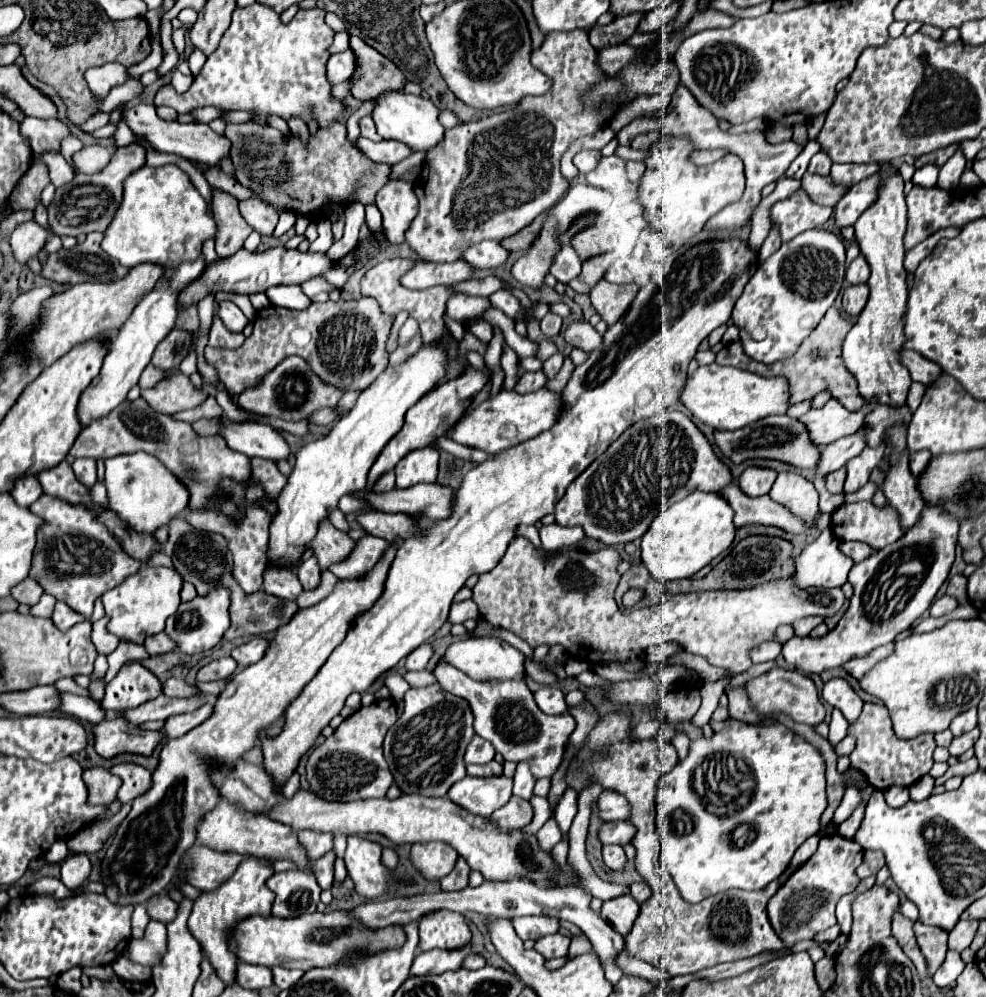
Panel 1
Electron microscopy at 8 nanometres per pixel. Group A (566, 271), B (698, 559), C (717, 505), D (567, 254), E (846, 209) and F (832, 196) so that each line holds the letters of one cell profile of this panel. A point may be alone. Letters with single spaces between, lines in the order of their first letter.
A D
B C
E
F

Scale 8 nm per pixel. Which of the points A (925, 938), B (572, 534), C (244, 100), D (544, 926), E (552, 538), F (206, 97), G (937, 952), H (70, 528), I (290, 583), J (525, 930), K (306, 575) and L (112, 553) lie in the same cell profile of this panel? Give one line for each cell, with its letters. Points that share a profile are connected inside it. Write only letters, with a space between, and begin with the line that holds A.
A G
B E
C F
D J
H L
I
K

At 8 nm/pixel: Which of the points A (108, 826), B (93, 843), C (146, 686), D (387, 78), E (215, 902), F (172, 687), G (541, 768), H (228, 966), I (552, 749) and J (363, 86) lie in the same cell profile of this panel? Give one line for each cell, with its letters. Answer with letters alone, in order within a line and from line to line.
A B
C
D J
E H
F
G I

